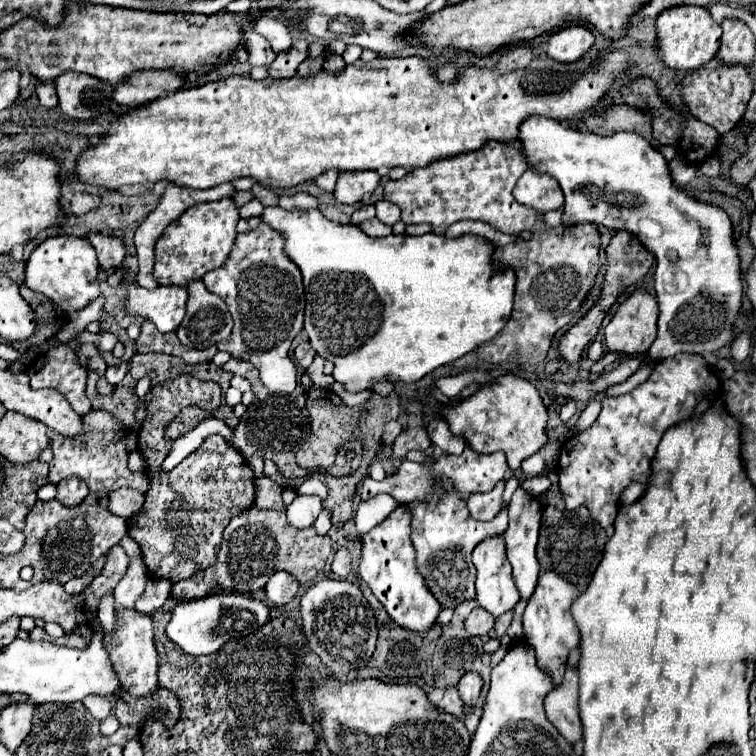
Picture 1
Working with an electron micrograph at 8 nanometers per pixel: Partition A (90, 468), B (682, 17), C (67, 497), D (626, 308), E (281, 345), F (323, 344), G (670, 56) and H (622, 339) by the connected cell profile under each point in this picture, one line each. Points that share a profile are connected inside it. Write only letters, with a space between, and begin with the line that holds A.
A
B G
C
D H
E
F

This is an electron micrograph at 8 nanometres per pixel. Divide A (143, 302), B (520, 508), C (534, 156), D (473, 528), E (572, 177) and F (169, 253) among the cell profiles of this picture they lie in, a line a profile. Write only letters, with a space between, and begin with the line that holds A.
A
B
C E
D
F

